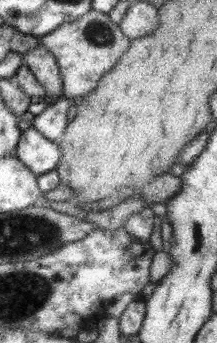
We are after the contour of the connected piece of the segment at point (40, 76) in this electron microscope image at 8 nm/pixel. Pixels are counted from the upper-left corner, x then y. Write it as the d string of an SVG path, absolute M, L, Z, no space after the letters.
M40 40L35 49L27 51L23 55L23 64L35 74L37 81L43 85L47 97L61 99L61 95L63 95L63 76L60 74L53 53L45 45L41 45Z

